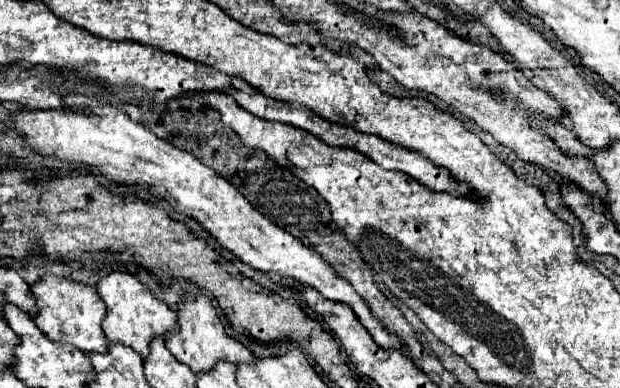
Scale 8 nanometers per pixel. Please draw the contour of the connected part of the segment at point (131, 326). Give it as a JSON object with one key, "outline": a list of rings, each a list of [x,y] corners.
{"outline":[[[111,271],[95,283],[95,291],[101,295],[107,307],[107,313],[103,319],[103,331],[109,343],[119,341],[127,347],[133,347],[143,357],[147,357],[151,337],[165,335],[167,331],[175,329],[175,311],[169,309],[167,303],[159,301],[151,293],[151,289],[139,281],[137,273]]]}

